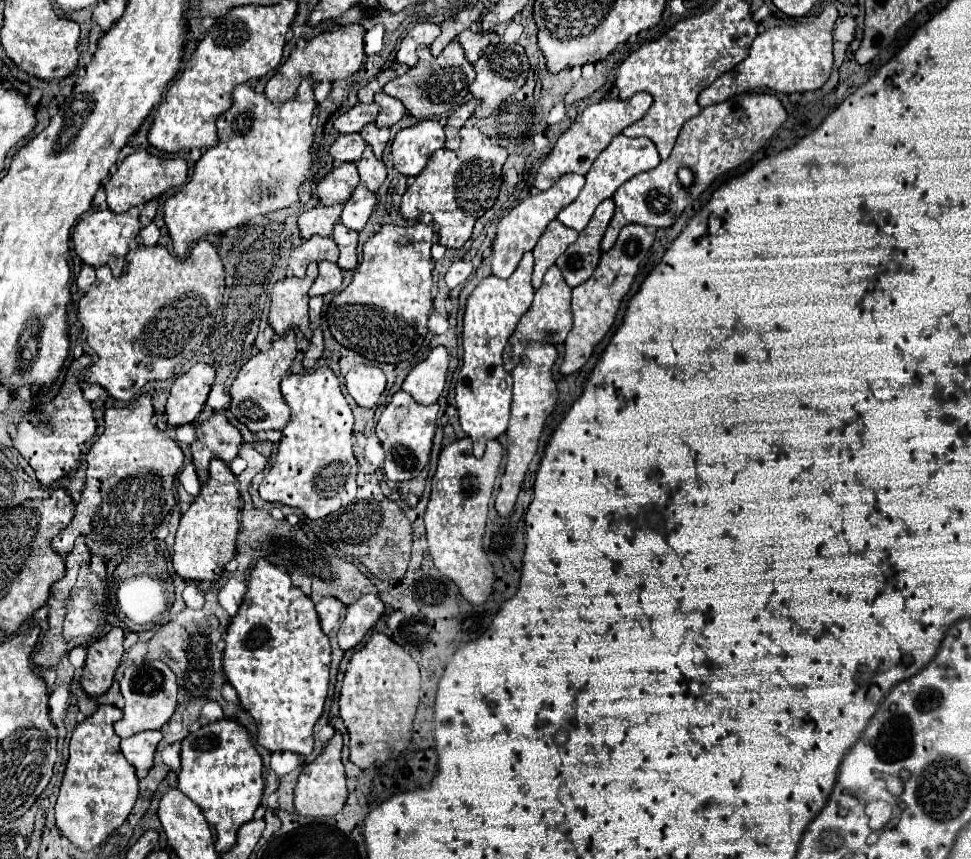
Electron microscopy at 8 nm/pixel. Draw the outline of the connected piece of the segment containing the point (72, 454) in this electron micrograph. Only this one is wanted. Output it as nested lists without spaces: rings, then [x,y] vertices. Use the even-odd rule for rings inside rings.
[[[83,354],[81,358],[77,358],[69,366],[59,394],[49,404],[45,404],[43,408],[25,414],[21,424],[17,426],[13,446],[27,460],[27,464],[35,470],[37,480],[45,486],[53,484],[55,480],[59,480],[63,476],[69,476],[77,468],[77,464],[81,460],[83,446],[93,438],[93,434],[97,430],[97,422],[93,418],[91,404],[83,398],[83,392],[81,392],[79,382],[77,382],[77,376],[89,364],[91,364],[89,356]]]

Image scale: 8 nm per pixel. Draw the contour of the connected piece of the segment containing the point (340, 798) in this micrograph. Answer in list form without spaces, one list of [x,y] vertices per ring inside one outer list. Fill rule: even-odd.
[[[337,732],[329,740],[325,750],[311,764],[303,768],[295,788],[295,810],[299,816],[335,816],[337,812],[341,812],[347,800],[347,782],[341,762],[341,748],[343,748],[343,738]]]

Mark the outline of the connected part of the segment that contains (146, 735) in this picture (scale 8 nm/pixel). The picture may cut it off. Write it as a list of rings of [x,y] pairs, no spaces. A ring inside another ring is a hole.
[[[159,730],[139,732],[121,740],[121,752],[135,770],[149,770],[153,766],[153,754],[161,740]]]

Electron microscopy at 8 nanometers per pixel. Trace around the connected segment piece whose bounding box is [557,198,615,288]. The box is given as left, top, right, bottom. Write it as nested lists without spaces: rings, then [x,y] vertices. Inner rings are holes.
[[[609,198],[609,200],[603,200],[591,222],[587,224],[587,228],[579,234],[579,238],[557,258],[557,266],[561,268],[567,284],[571,288],[583,284],[587,278],[591,278],[595,266],[599,264],[599,258],[601,258],[601,238],[607,230],[607,224],[613,216],[613,210],[615,210],[615,202]]]

